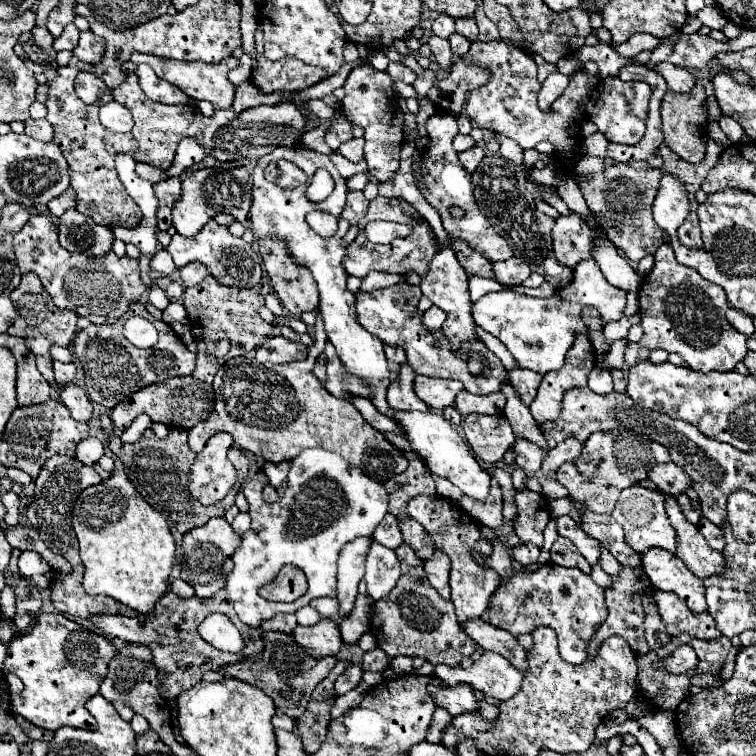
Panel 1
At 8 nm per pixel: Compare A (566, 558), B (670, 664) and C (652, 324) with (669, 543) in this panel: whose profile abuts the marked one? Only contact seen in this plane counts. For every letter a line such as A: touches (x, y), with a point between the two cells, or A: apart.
A: apart
B: apart
C: apart

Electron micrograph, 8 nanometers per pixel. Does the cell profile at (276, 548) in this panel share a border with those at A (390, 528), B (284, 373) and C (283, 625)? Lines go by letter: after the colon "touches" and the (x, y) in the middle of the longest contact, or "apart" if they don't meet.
A: touches (379, 524)
B: touches (343, 459)
C: touches (274, 615)

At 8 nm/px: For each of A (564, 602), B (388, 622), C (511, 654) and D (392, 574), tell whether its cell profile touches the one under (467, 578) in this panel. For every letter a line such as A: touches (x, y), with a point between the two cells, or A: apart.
A: touches (490, 595)
B: touches (454, 612)
C: touches (473, 618)
D: apart

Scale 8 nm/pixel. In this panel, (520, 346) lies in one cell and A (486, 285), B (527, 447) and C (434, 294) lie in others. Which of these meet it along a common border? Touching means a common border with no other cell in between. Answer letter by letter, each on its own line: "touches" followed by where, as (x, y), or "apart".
A: touches (488, 293)
B: apart
C: touches (473, 316)

